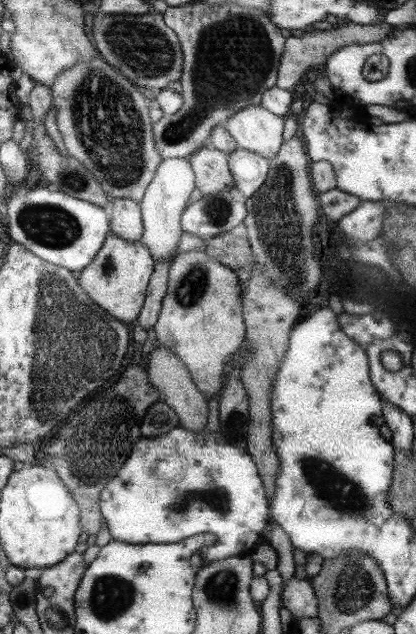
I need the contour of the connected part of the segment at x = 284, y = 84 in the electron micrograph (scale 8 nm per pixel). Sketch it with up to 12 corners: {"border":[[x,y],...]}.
{"border":[[342,21],[285,41],[277,86],[293,91],[338,48],[386,40],[394,27]]}

